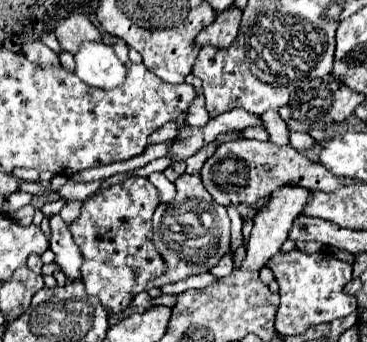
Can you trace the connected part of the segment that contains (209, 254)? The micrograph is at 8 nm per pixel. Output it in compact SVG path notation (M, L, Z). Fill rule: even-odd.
M184 173L176 179L176 197L170 203L160 203L152 217L154 231L154 247L162 255L166 263L166 273L156 277L146 285L146 291L152 287L164 287L168 283L182 281L190 275L206 273L228 253L230 249L230 219L226 215L226 207L214 203L212 195L204 189L200 175ZM182 205L182 207L180 207Z

